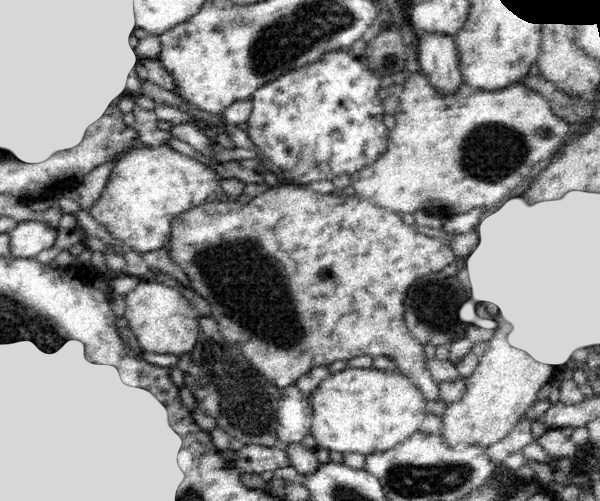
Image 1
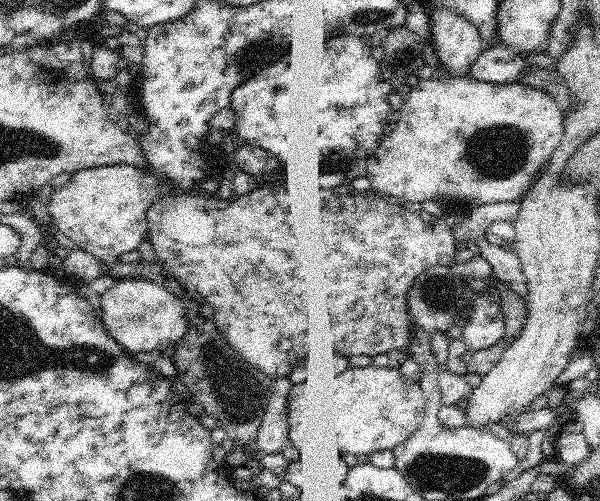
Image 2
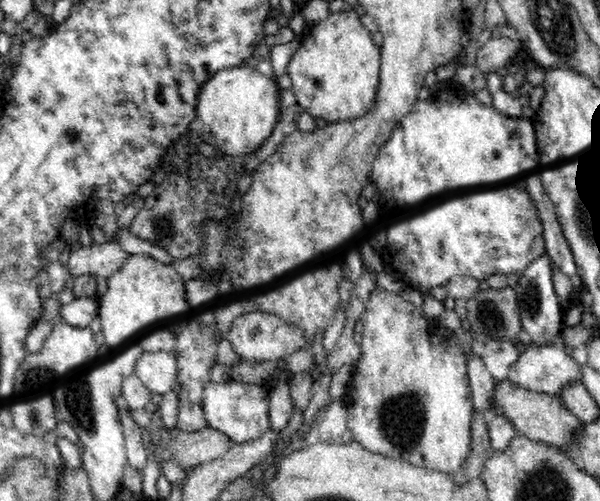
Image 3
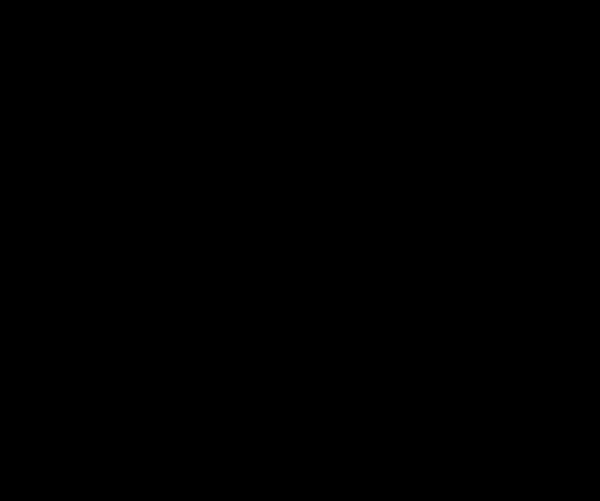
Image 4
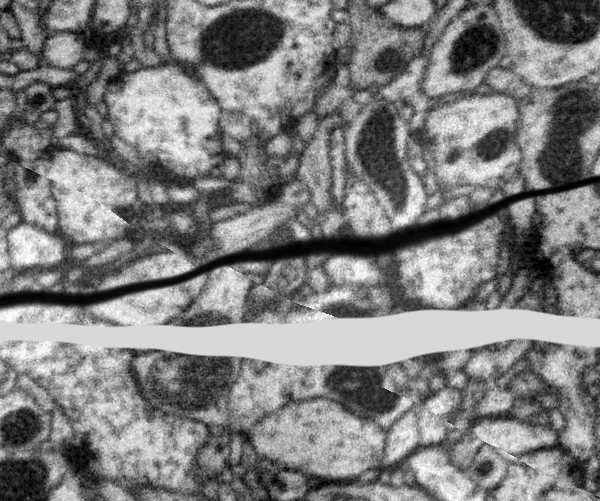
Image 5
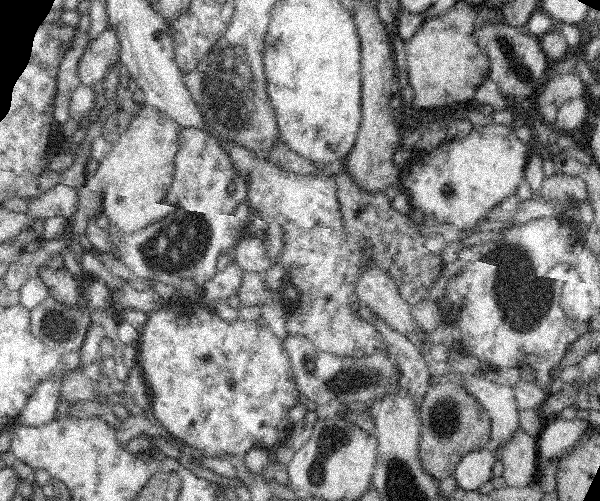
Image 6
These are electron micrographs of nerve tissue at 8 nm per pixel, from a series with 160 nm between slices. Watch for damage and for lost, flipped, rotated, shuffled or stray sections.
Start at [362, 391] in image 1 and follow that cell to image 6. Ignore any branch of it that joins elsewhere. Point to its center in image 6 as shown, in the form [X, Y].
[132, 179]

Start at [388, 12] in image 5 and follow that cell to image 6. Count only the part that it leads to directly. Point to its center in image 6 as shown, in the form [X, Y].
[472, 471]

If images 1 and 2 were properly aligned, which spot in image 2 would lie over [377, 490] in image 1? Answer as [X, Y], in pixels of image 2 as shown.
[391, 488]

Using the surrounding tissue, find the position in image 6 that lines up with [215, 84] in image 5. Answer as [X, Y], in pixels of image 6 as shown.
[474, 249]

